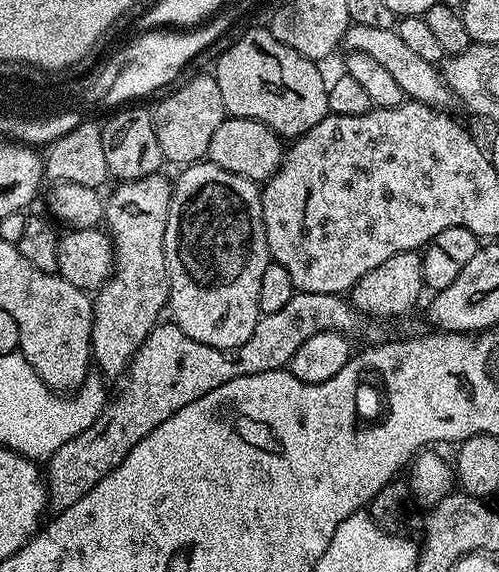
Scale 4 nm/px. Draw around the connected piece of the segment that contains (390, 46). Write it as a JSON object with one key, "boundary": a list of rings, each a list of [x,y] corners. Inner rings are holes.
{"boundary":[[[354,23],[347,29],[343,47],[346,52],[367,53],[367,57],[379,61],[379,65],[384,65],[390,71],[392,79],[399,84],[399,89],[403,89],[405,96],[412,102],[426,103],[442,109],[450,106],[448,103],[449,99],[451,103],[451,92],[449,86],[445,84],[444,74],[434,64],[423,61],[423,57],[418,57],[401,40],[399,33],[393,27],[374,29],[371,25]]]}

